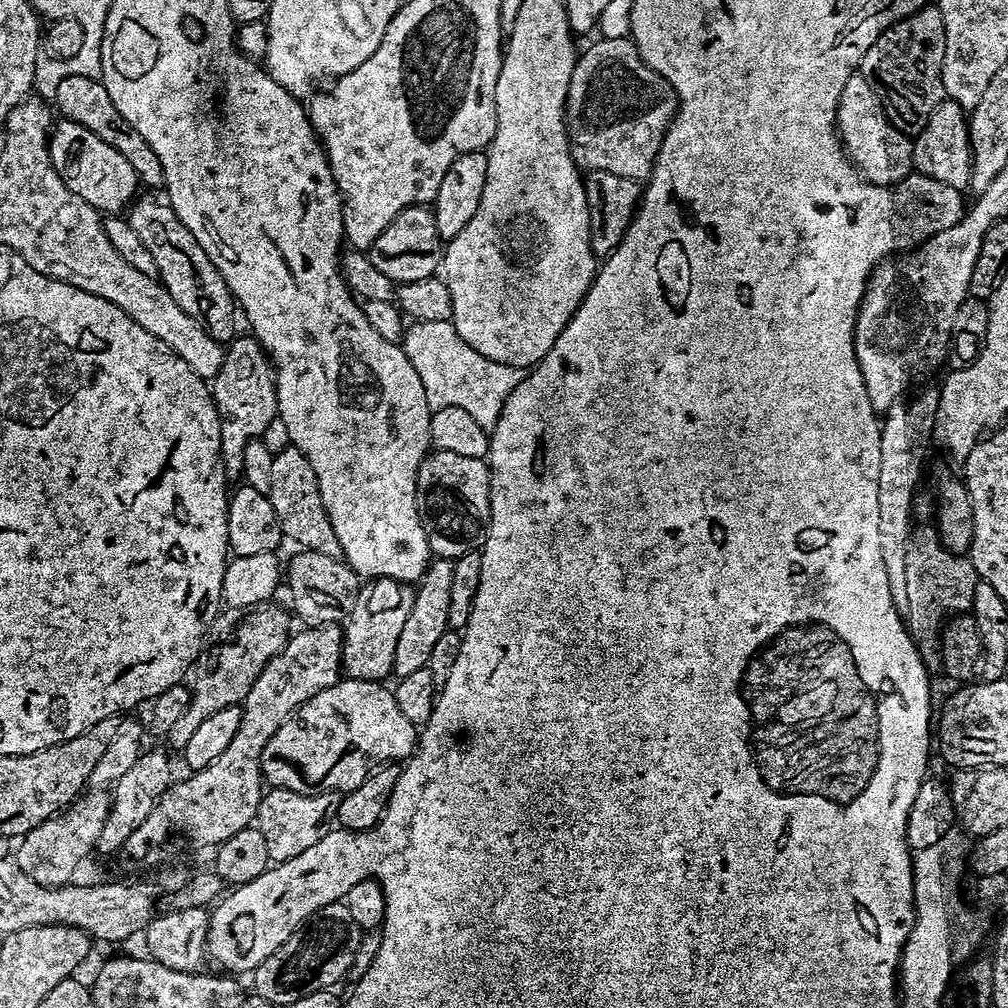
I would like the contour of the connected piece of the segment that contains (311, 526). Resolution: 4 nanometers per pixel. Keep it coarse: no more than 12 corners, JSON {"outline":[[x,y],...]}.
{"outline":[[294,447],[270,462],[270,506],[301,549],[335,560],[314,466]]}

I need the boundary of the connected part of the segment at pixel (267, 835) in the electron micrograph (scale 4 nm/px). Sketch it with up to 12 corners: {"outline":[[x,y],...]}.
{"outline":[[271,787],[254,821],[269,861],[314,846],[339,804],[335,792]]}

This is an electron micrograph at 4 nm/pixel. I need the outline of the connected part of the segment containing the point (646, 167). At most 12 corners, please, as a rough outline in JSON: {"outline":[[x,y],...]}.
{"outline":[[620,60],[572,71],[577,168],[647,181],[676,91]]}

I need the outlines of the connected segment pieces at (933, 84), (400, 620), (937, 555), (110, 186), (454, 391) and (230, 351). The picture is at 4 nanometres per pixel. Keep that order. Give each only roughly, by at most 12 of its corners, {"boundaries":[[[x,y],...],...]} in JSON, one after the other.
{"boundaries":[[[942,14],[890,25],[859,75],[900,132],[945,103]],[[411,583],[361,587],[343,625],[347,679],[383,681],[414,604]],[[935,531],[911,537],[906,627],[925,661],[978,577]],[[63,118],[48,137],[62,182],[97,212],[120,214],[134,166]],[[451,320],[415,321],[402,347],[428,407],[496,425],[525,369],[482,358]],[[251,335],[210,382],[229,481],[277,419],[274,369]]]}

